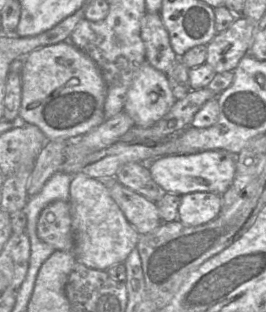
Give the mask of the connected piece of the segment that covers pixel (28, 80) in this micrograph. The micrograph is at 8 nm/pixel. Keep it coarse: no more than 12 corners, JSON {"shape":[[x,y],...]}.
{"shape":[[64,41],[29,53],[21,122],[73,141],[102,124],[106,85]]}

